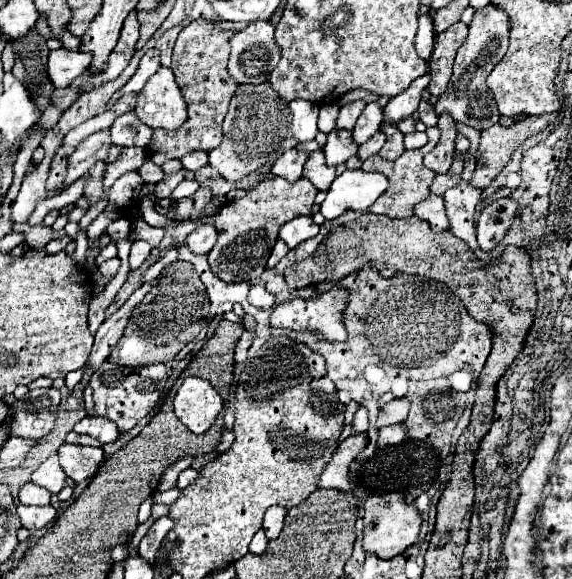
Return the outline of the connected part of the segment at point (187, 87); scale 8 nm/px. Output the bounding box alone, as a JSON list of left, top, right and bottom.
[145,19,237,163]

